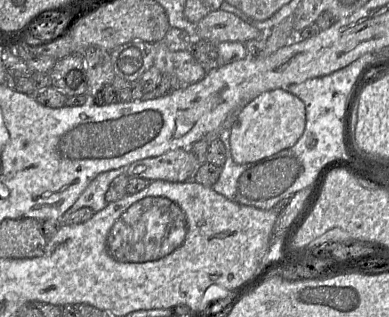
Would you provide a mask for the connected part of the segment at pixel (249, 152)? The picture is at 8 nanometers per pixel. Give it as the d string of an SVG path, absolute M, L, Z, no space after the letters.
M283 88L266 91L240 111L231 126L231 155L237 164L247 164L268 158L293 146L302 136L306 124L304 102Z

